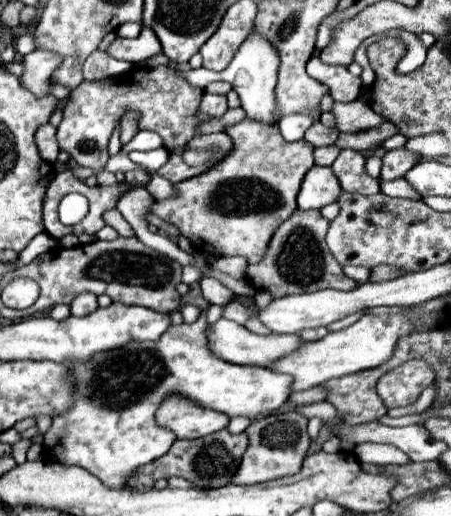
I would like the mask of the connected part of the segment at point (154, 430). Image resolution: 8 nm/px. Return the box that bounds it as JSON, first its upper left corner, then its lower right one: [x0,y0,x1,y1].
[44,310,292,489]

